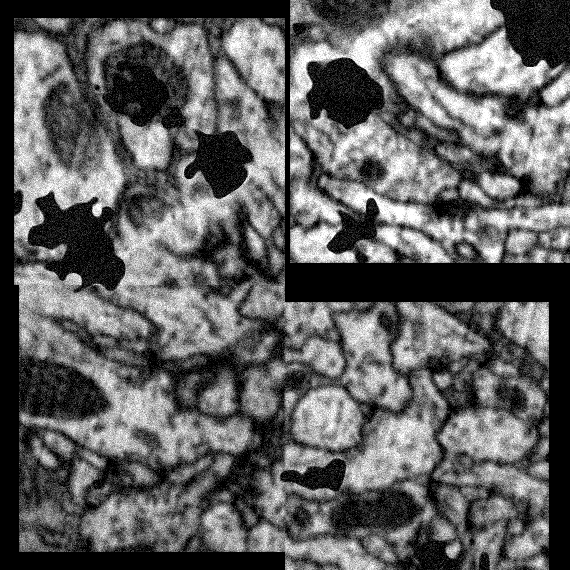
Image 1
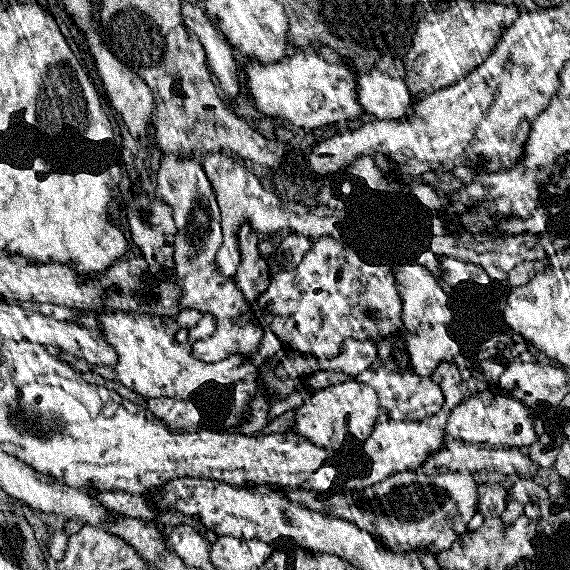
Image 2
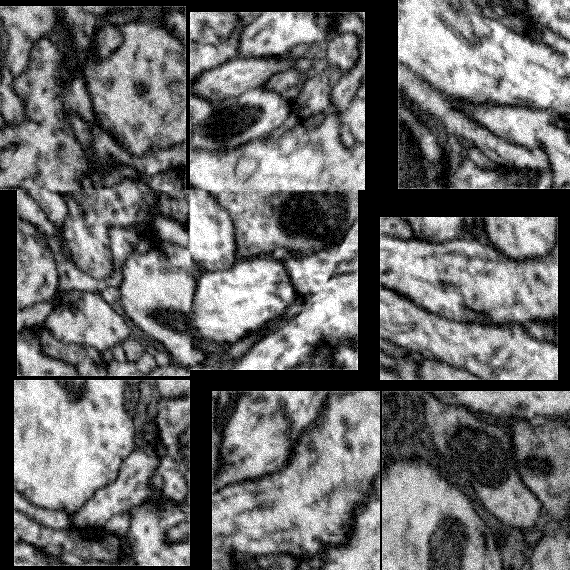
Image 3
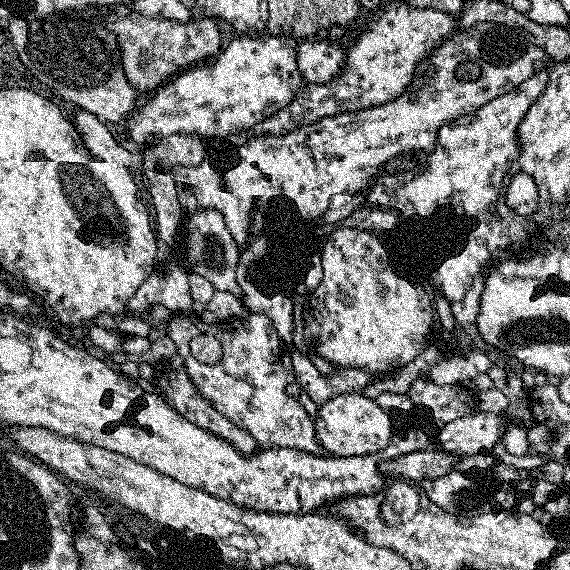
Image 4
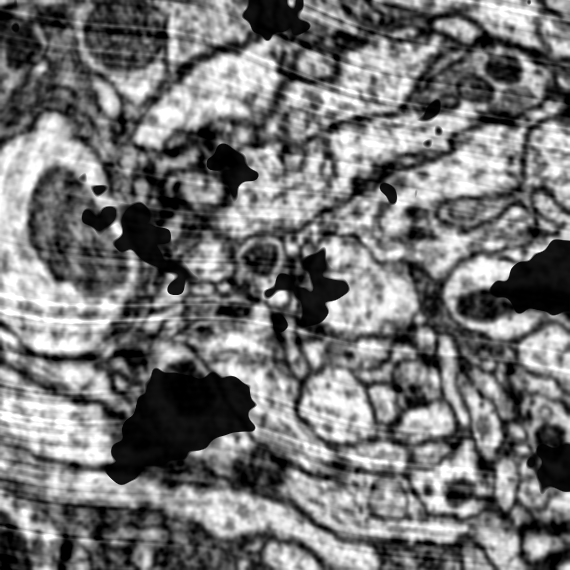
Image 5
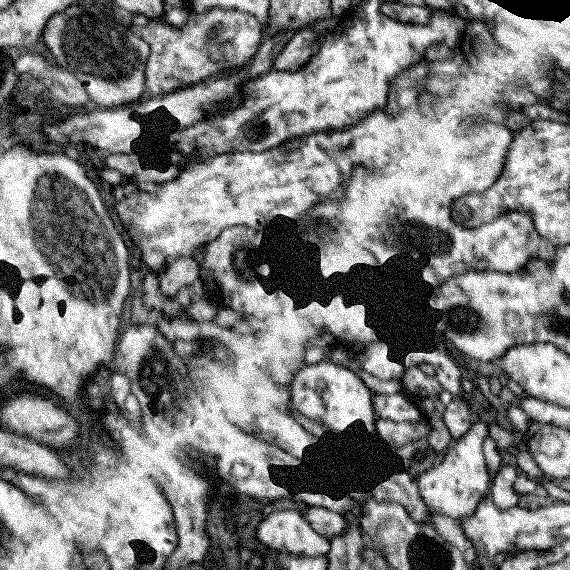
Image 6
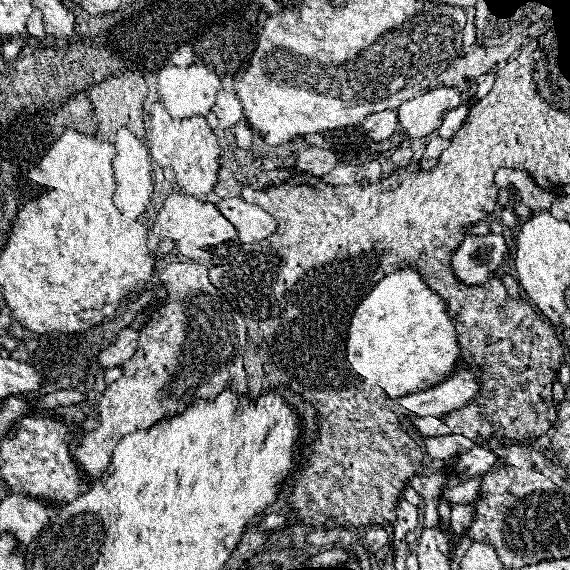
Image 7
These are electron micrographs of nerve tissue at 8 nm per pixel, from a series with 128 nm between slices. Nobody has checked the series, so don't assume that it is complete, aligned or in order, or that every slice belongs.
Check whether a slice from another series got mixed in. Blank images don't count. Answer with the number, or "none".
7

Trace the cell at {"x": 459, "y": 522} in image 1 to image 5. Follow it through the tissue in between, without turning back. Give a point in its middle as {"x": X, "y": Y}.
{"x": 532, "y": 495}

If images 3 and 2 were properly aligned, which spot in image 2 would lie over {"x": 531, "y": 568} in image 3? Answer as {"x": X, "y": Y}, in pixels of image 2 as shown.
{"x": 147, "y": 171}

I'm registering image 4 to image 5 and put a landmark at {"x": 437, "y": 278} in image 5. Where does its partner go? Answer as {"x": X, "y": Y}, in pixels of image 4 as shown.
{"x": 453, "y": 304}

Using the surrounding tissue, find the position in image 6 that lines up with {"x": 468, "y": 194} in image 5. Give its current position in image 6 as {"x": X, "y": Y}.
{"x": 468, "y": 189}

